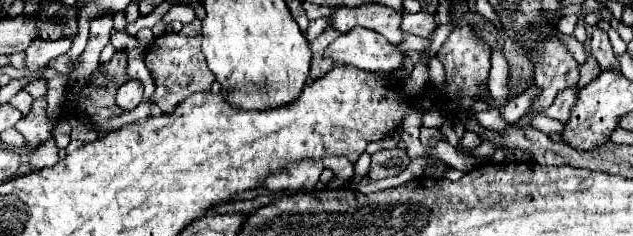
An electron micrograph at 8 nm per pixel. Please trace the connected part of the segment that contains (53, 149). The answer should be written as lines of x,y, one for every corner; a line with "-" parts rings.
48,140
48,142
44,142
38,150
34,150
34,152
30,154
28,166
30,166
30,170
42,170
42,168
54,166
58,160
60,160
60,156
58,156
58,146
56,146
56,142
54,142
54,140

